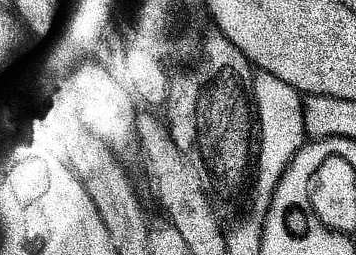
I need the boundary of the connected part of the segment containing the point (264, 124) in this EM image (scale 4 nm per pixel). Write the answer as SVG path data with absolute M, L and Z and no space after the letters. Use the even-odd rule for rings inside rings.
M261 74L254 84L254 94L259 112L258 165L263 167L264 175L276 175L278 178L283 179L296 154L303 150L306 140L309 138L307 121L305 119L305 100L302 98L301 92L297 91L295 87L286 85L286 81L266 74Z

